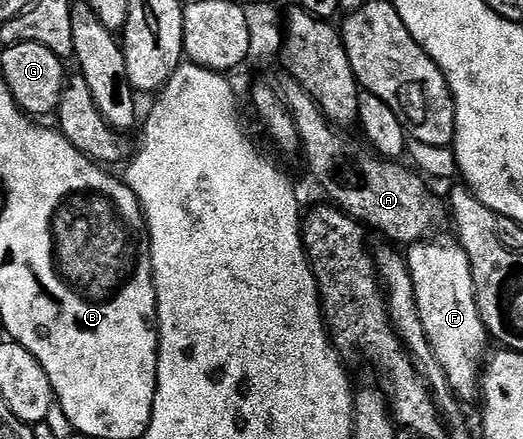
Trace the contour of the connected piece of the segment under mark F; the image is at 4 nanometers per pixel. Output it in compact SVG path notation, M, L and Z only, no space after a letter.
M424 239L410 246L405 253L407 266L413 275L413 291L417 295L421 327L425 327L433 355L437 355L437 363L441 363L455 396L460 402L468 403L474 397L476 400L481 393L489 334L477 307L469 255L457 243L446 245L443 241L435 240Z

